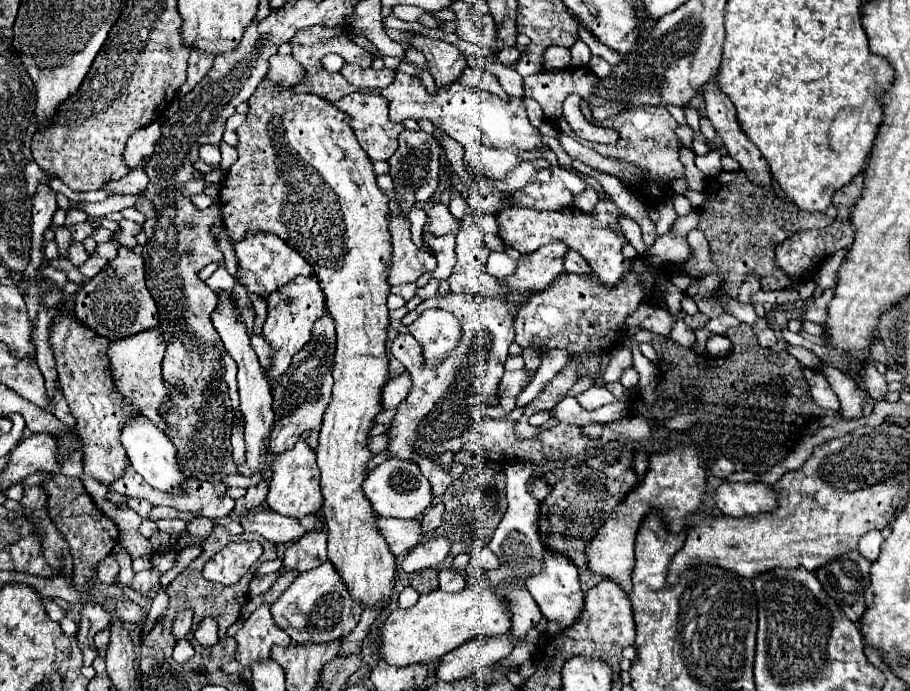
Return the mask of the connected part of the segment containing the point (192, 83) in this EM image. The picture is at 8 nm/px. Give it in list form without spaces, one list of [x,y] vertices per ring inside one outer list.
[[[199,50],[191,52],[191,56],[189,56],[187,82],[179,88],[177,98],[181,98],[181,96],[185,96],[187,92],[191,92],[191,90],[197,86],[197,82],[201,82],[201,80],[203,80],[203,76],[205,76],[205,72],[211,68],[211,64],[213,64],[213,58],[211,58],[211,56],[203,54],[203,52],[199,52]]]

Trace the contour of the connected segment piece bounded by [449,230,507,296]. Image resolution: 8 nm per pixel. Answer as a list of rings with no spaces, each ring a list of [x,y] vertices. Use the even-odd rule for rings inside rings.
[[[459,230],[457,232],[457,264],[449,276],[449,286],[451,286],[451,292],[467,292],[467,294],[477,294],[477,292],[485,292],[485,294],[505,294],[507,288],[503,284],[499,284],[497,278],[489,276],[487,274],[487,256],[489,256],[489,250],[485,246],[481,246],[469,232],[465,230]]]

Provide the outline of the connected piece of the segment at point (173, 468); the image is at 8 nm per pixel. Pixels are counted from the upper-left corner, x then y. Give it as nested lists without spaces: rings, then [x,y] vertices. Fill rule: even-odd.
[[[133,416],[131,420],[127,420],[123,424],[121,430],[121,442],[123,448],[131,460],[131,466],[135,468],[137,474],[143,476],[143,480],[163,492],[179,492],[179,484],[185,480],[185,476],[181,474],[177,460],[175,460],[175,446],[173,442],[165,436],[163,430],[159,430],[149,418],[145,416]]]

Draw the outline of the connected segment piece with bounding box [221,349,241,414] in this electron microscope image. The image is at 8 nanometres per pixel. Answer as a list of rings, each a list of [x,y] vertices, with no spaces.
[[[225,349],[223,350],[223,354],[221,354],[221,362],[223,362],[223,368],[225,368],[224,378],[229,386],[229,397],[233,403],[233,412],[235,412],[235,414],[241,414],[241,412],[239,412],[239,393],[236,377],[237,365]]]

